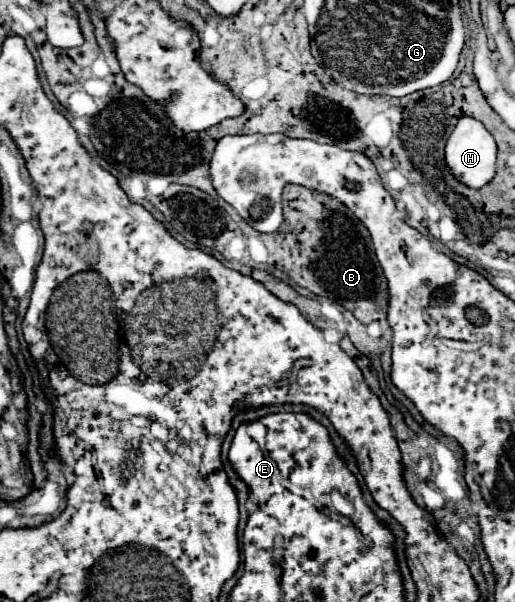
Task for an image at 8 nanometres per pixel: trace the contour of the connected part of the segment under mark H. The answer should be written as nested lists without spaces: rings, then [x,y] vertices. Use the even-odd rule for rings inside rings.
[[[461,118],[451,132],[445,146],[445,162],[449,170],[469,188],[483,188],[495,176],[495,160],[497,160],[497,144],[491,132],[475,118]]]

